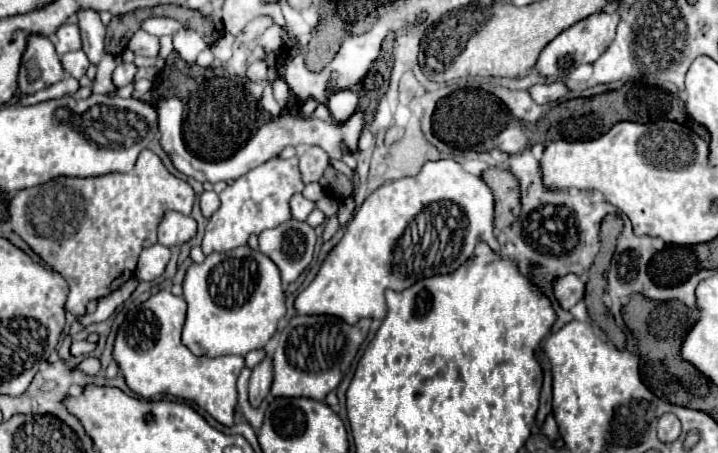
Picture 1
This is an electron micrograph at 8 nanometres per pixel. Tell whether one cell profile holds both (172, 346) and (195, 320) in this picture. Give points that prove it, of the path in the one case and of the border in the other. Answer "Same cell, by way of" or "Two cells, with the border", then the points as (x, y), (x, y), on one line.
Two cells, with the border (183, 296), (187, 303), (187, 313), (181, 340), (194, 355), (211, 358), (221, 357), (222, 355), (244, 356)

